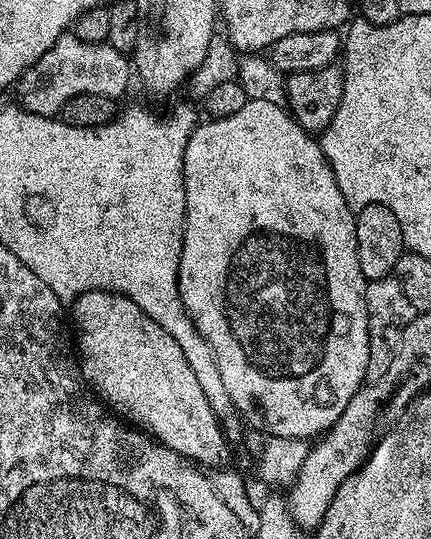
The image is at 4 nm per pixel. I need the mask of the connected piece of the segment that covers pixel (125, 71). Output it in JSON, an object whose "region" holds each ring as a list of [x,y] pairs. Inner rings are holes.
{"region":[[[68,33],[61,36],[53,49],[49,49],[49,53],[41,56],[20,77],[18,102],[27,111],[55,117],[68,101],[81,93],[97,93],[118,100],[119,95],[126,93],[131,79],[133,83],[133,63],[128,56],[113,49],[108,42],[90,43],[74,33]]]}

